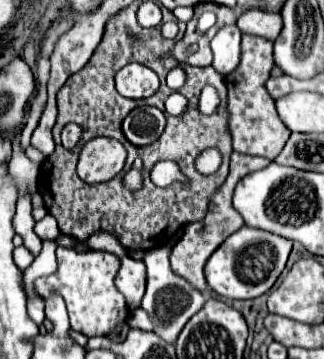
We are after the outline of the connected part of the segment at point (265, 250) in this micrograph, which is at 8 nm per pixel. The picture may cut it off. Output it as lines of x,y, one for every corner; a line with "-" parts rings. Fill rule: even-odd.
244,225
238,233
232,233
222,243
222,249
218,249
218,253
214,253
214,257
210,257
210,261
206,261
204,273
206,273
208,287
214,293
218,293
220,297
256,299
256,297
264,295
276,283
278,275
282,273
282,269
288,261
290,249
292,249
290,239
-
276,263
278,263
278,275
272,275
276,269

